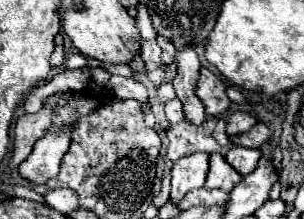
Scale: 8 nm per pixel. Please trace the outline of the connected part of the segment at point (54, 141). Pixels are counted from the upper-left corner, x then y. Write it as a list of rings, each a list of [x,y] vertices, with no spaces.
[[[72,127],[62,129],[58,135],[46,135],[36,141],[28,159],[18,167],[18,173],[34,185],[44,185],[58,175],[64,151],[68,149]]]

